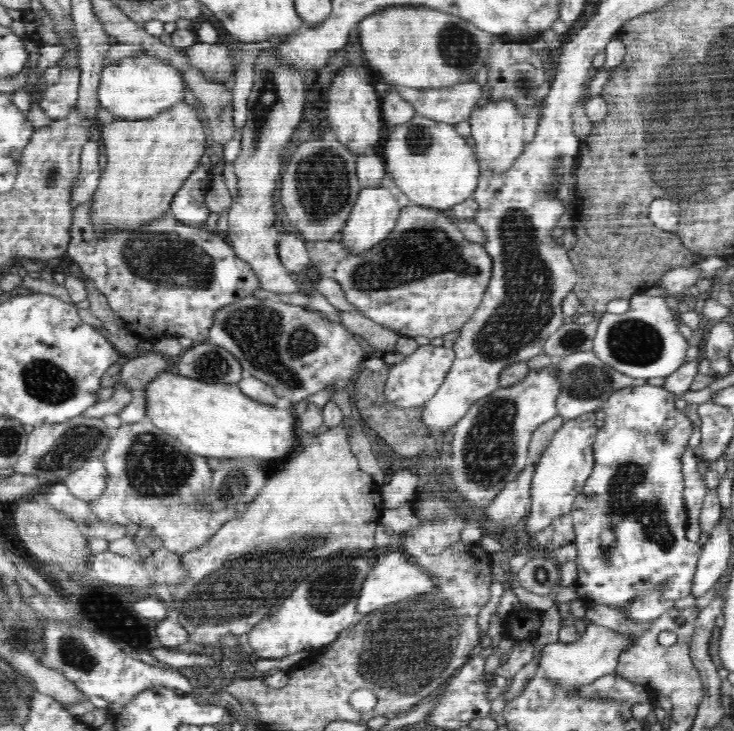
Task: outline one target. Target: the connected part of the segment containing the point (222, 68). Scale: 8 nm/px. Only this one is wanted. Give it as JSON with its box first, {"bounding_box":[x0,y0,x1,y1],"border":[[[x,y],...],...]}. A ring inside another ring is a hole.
{"bounding_box":[186,41,236,83],"border":[[[196,41],[186,50],[188,65],[199,70],[206,80],[215,83],[232,80],[236,70],[234,50],[224,44],[214,44]]]}

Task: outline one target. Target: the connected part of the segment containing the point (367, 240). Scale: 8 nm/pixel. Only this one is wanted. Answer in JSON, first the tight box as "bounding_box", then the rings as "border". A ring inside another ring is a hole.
{"bounding_box":[339,183,400,254],"border":[[[390,183],[387,185],[362,187],[351,210],[349,220],[339,235],[340,245],[349,254],[364,254],[388,238],[395,228],[400,210],[396,197],[390,193]]]}

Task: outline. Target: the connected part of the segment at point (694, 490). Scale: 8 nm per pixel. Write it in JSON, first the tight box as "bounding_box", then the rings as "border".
{"bounding_box":[681,446,707,544],"border":[[[689,446],[682,454],[681,463],[685,482],[683,497],[688,513],[686,538],[691,544],[699,544],[702,541],[699,516],[707,488],[703,474],[698,471],[696,454]]]}

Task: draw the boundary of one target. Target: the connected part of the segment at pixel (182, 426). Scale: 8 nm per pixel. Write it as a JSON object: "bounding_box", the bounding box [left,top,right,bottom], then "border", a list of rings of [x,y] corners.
{"bounding_box":[144,371,298,460],"border":[[[173,371],[162,372],[148,386],[144,388],[146,393],[146,414],[154,426],[160,428],[169,435],[176,437],[190,452],[203,457],[224,458],[255,458],[255,460],[276,460],[286,456],[296,444],[296,428],[298,418],[292,410],[280,410],[276,406],[268,406],[268,403],[256,401],[252,397],[242,393],[238,383],[208,383],[192,378],[186,378]]]}

